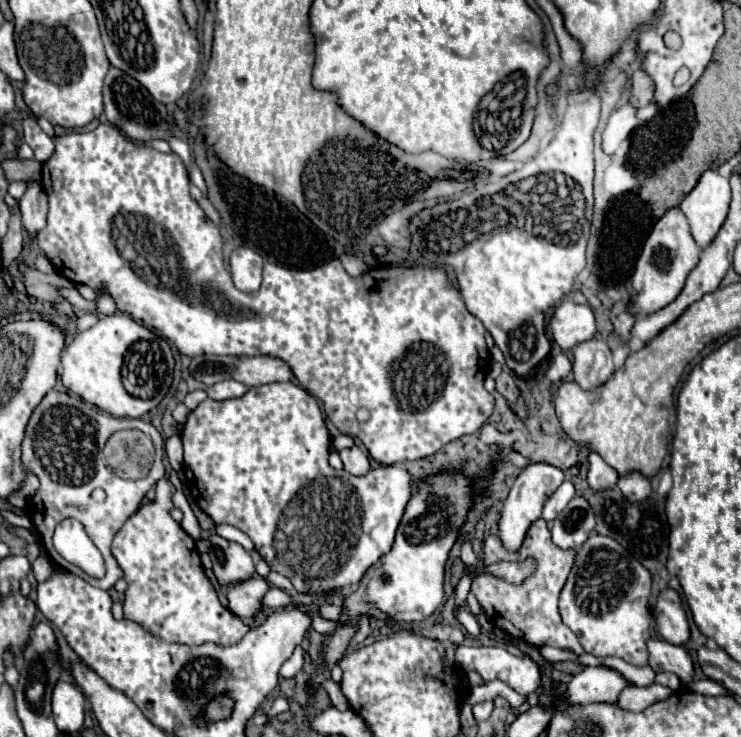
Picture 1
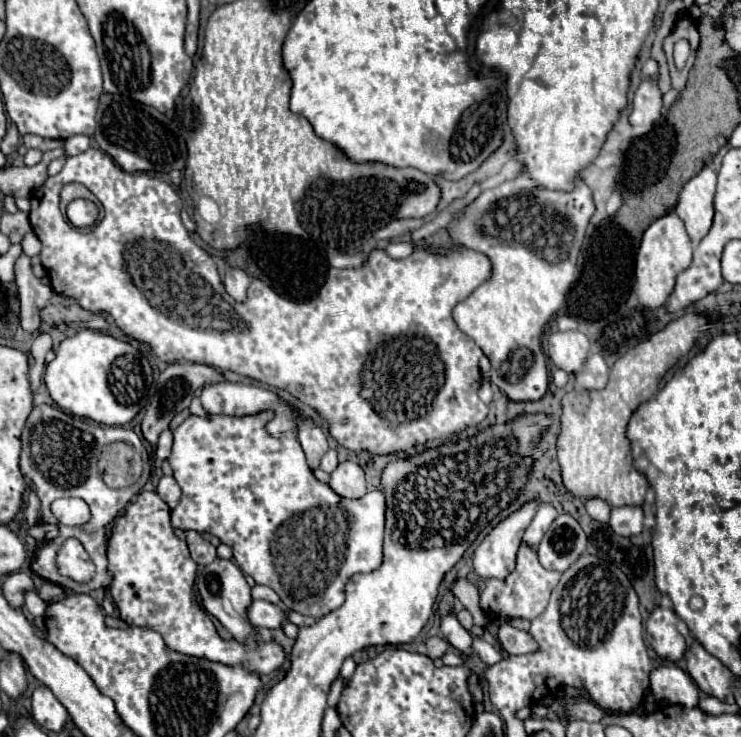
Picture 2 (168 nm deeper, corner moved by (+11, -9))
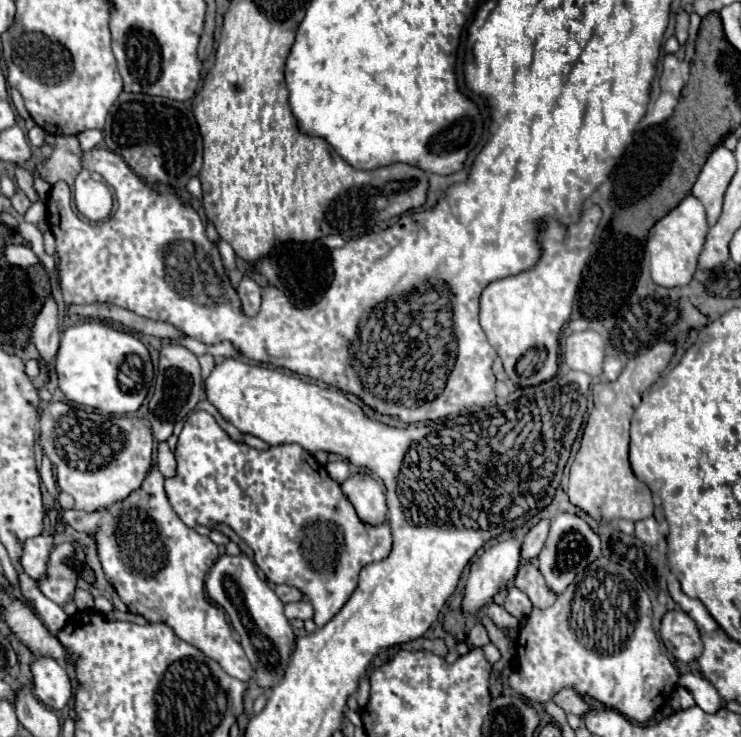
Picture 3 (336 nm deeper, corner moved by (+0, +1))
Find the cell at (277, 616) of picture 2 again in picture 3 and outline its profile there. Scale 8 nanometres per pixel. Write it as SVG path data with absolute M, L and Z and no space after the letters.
M300 600L300 602L290 602L284 606L284 614L288 620L300 618L300 620L308 620L312 618L312 604L308 600Z

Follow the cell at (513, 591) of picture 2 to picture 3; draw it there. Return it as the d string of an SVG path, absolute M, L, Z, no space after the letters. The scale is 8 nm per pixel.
M530 560L530 562L522 562L520 568L518 568L518 574L516 578L512 580L512 584L522 590L530 602L536 606L536 608L548 608L556 602L556 592L546 584L542 572L538 570L536 562Z

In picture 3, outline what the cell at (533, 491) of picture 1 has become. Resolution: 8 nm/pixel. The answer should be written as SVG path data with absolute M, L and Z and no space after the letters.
M516 538L498 542L484 550L478 562L470 566L462 610L476 612L484 604L490 604L494 594L504 590L512 576L516 576L520 560L520 540Z

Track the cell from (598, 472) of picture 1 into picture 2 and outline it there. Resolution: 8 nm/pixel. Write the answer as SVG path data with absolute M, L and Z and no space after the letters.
M593 498L593 500L587 500L585 502L585 508L587 508L587 514L593 518L593 520L597 520L597 522L601 522L601 524L607 524L609 522L609 506L603 502L603 500L599 500L599 498Z

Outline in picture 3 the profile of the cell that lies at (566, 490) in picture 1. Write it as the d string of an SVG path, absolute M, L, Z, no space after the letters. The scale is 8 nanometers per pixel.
M540 520L536 526L528 530L528 534L522 540L522 558L534 560L540 554L544 540L548 538L548 528L550 528L550 520Z

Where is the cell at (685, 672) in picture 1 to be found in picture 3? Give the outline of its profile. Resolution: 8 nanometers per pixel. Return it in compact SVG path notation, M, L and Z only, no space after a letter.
M682 674L680 676L680 686L684 686L696 700L696 704L704 710L704 712L716 712L722 706L722 698L718 694L718 690L704 678L704 676L696 676L696 674Z

